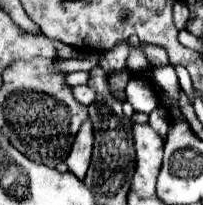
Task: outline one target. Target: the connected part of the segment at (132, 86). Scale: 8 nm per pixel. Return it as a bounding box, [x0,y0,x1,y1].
[126,81,156,113]

